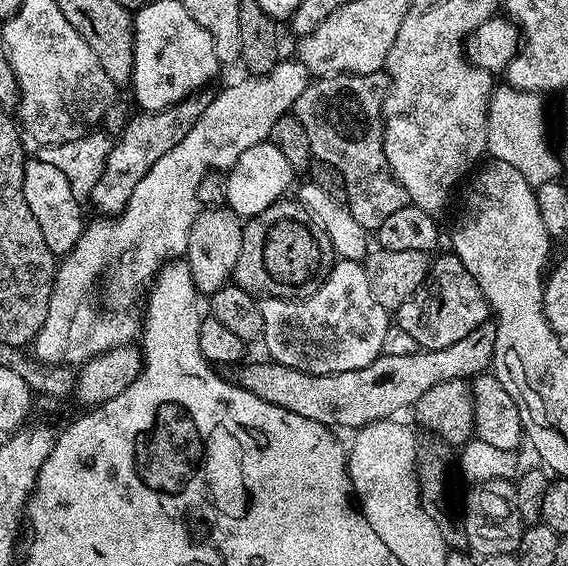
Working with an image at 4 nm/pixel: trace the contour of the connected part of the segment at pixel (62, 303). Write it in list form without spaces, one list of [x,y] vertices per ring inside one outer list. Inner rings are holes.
[[[297,58],[278,59],[269,73],[249,74],[245,78],[227,85],[217,97],[214,95],[203,110],[199,122],[191,126],[183,142],[167,150],[167,154],[163,154],[163,158],[159,158],[159,162],[147,170],[147,175],[135,186],[125,209],[117,213],[115,218],[97,218],[101,220],[94,224],[88,223],[77,245],[56,265],[49,313],[31,345],[32,355],[41,363],[80,366],[115,346],[133,344],[136,336],[138,339],[142,335],[142,300],[151,281],[168,261],[184,257],[189,245],[191,226],[202,207],[199,202],[199,182],[203,182],[205,175],[211,171],[233,168],[235,162],[239,162],[239,154],[243,154],[243,150],[251,150],[251,146],[266,143],[271,126],[275,126],[279,118],[290,115],[293,103],[311,83],[310,72]]]

